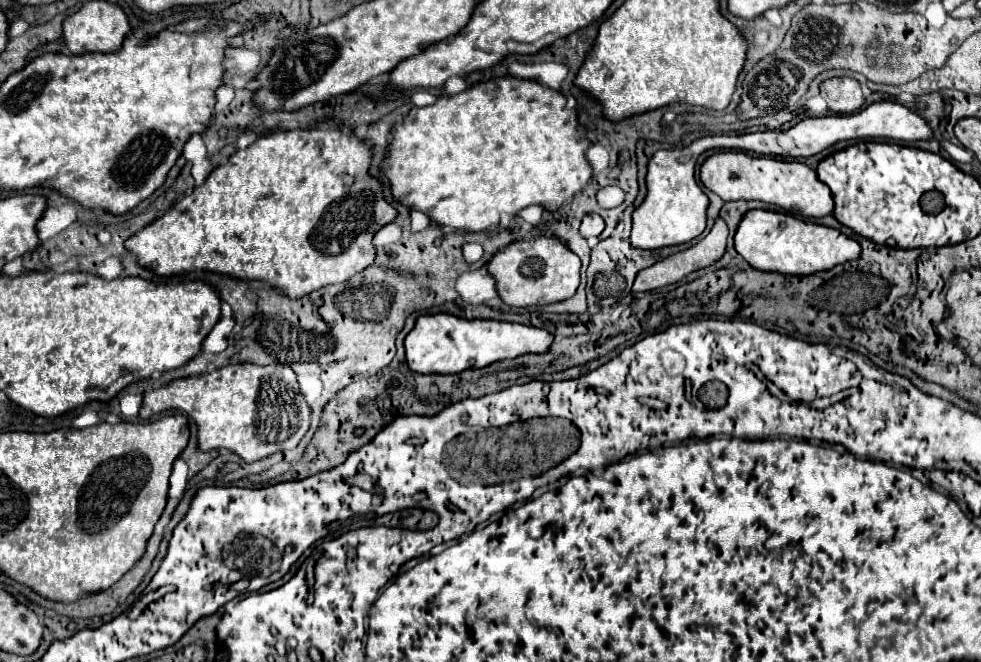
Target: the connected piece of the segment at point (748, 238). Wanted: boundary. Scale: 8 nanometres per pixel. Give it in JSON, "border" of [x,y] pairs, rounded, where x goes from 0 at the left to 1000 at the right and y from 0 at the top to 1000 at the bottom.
{"border":[[[767,316],[756,328],[748,355],[748,373],[769,406],[803,415],[826,415],[877,388],[875,364],[866,361],[858,349],[834,337],[824,337],[803,322],[779,316]]]}

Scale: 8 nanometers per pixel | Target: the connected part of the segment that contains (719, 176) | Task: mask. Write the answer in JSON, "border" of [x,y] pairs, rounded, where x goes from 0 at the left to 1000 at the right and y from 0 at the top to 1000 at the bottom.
{"border":[[[738,228],[718,243],[714,273],[738,304],[779,304],[818,328],[840,328],[850,316],[846,285],[834,273],[834,264],[828,252],[815,243],[795,243],[787,237],[769,237],[754,228]]]}

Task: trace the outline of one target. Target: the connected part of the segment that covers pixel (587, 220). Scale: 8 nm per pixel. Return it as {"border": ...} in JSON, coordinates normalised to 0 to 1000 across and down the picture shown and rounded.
{"border":[[[608,322],[595,325],[593,340],[591,340],[591,352],[593,352],[597,361],[610,358],[614,349],[616,349],[616,331],[614,331],[612,325],[608,325]]]}

